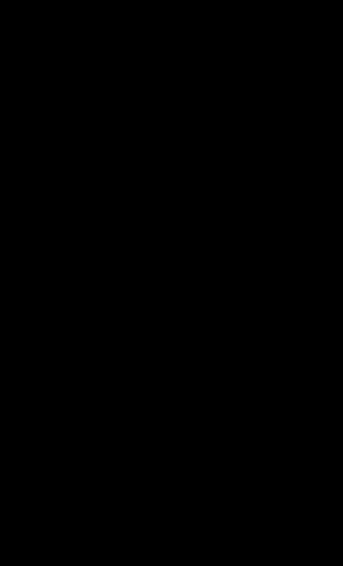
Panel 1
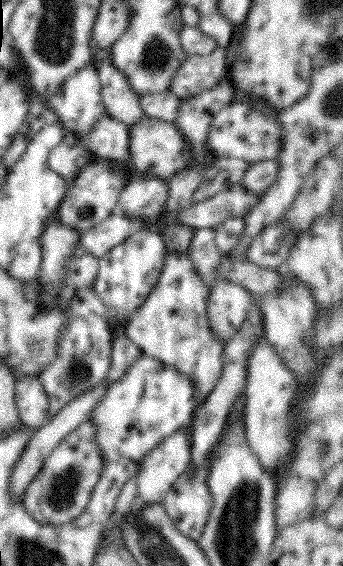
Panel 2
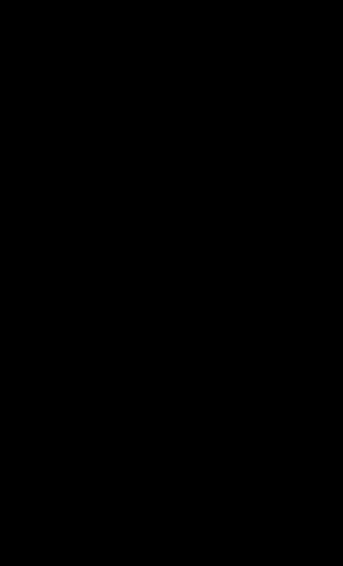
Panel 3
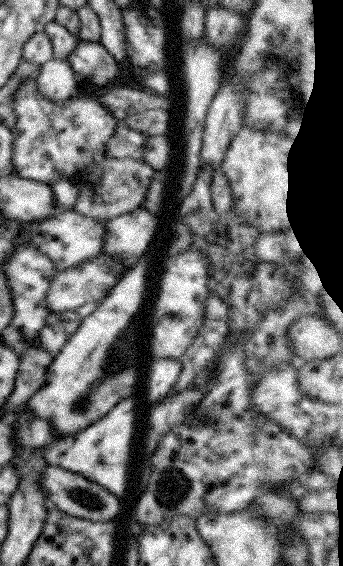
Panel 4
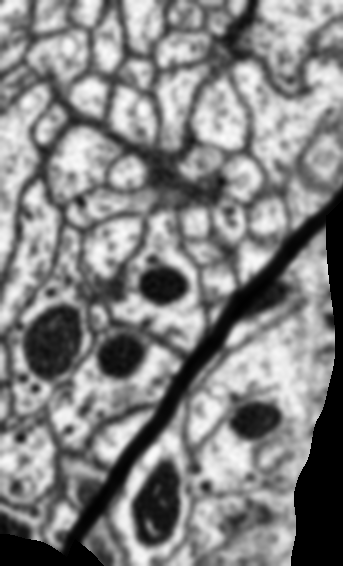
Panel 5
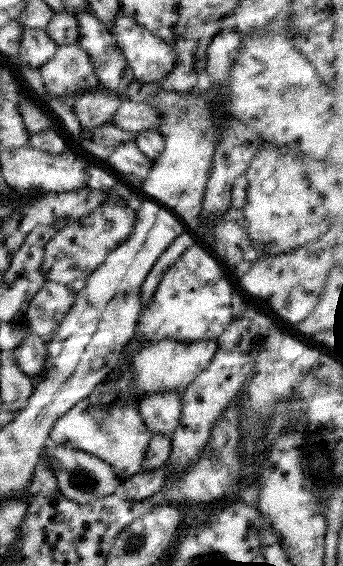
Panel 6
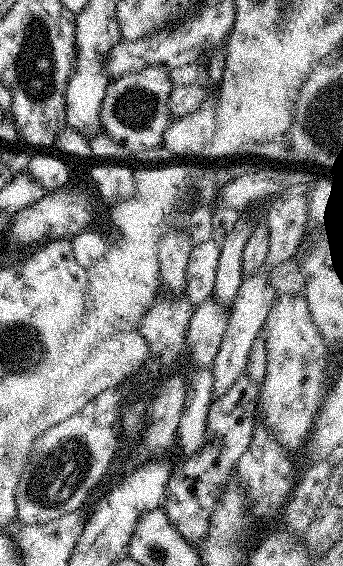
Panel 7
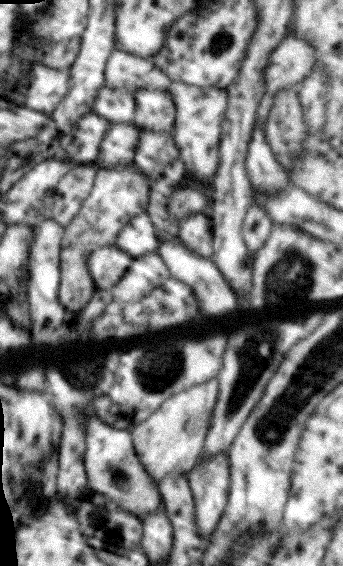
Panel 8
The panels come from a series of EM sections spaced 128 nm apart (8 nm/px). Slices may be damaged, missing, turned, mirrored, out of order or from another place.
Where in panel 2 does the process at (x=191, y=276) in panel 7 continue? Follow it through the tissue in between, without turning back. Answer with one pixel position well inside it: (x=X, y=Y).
(x=204, y=254)

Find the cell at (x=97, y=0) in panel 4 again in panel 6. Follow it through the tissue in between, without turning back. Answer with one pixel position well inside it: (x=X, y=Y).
(x=115, y=75)

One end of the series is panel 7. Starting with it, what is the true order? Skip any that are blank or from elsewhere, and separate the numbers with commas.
7, 2, 5, 8, 6, 4

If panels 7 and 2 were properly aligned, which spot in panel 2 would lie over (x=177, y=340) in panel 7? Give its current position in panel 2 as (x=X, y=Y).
(x=184, y=347)

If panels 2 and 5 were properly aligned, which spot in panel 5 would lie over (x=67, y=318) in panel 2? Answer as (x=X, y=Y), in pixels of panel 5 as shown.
(x=50, y=294)

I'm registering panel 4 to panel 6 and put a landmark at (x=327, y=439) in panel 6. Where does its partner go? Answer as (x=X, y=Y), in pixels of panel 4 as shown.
(x=306, y=462)

